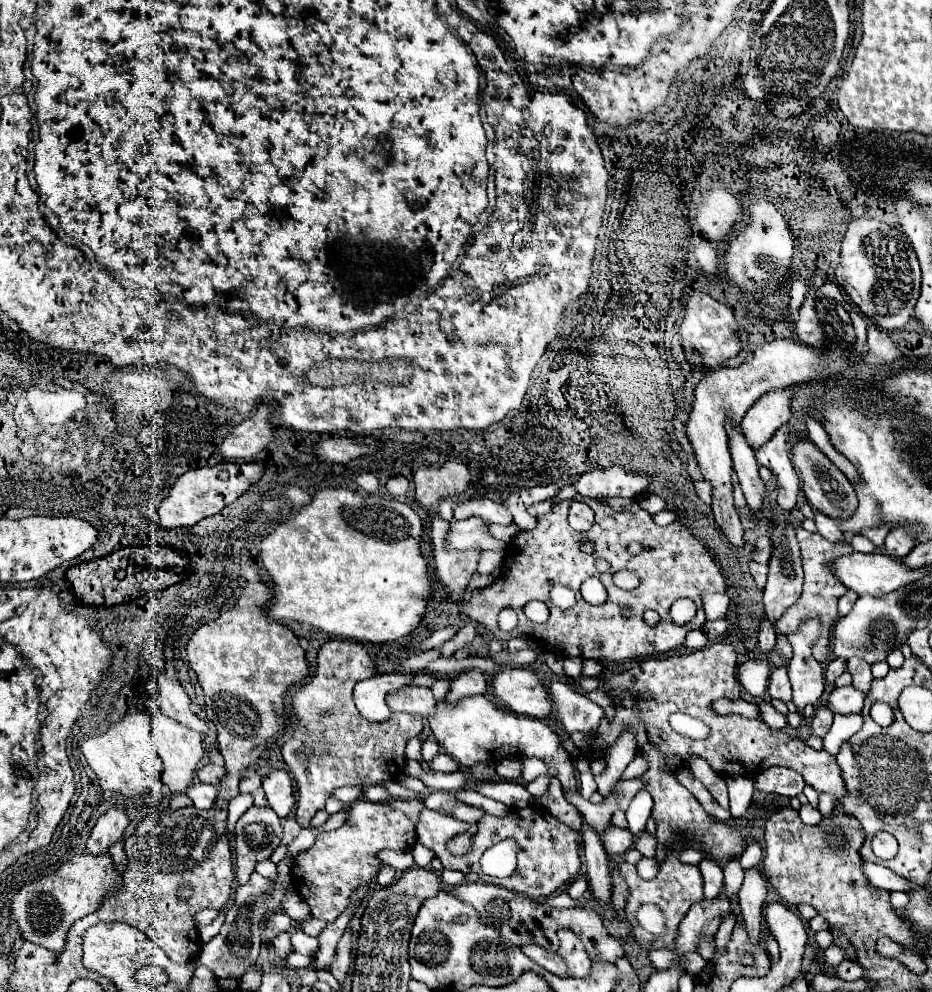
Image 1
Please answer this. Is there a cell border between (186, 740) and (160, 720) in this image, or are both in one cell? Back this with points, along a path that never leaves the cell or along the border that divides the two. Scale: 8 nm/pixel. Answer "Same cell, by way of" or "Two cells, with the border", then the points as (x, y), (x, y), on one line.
Same cell, by way of (177, 732)

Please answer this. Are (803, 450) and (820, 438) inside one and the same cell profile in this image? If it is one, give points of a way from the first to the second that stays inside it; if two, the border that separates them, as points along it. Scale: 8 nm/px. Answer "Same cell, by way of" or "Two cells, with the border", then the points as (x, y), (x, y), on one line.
Two cells, with the border (808, 439), (853, 484)

